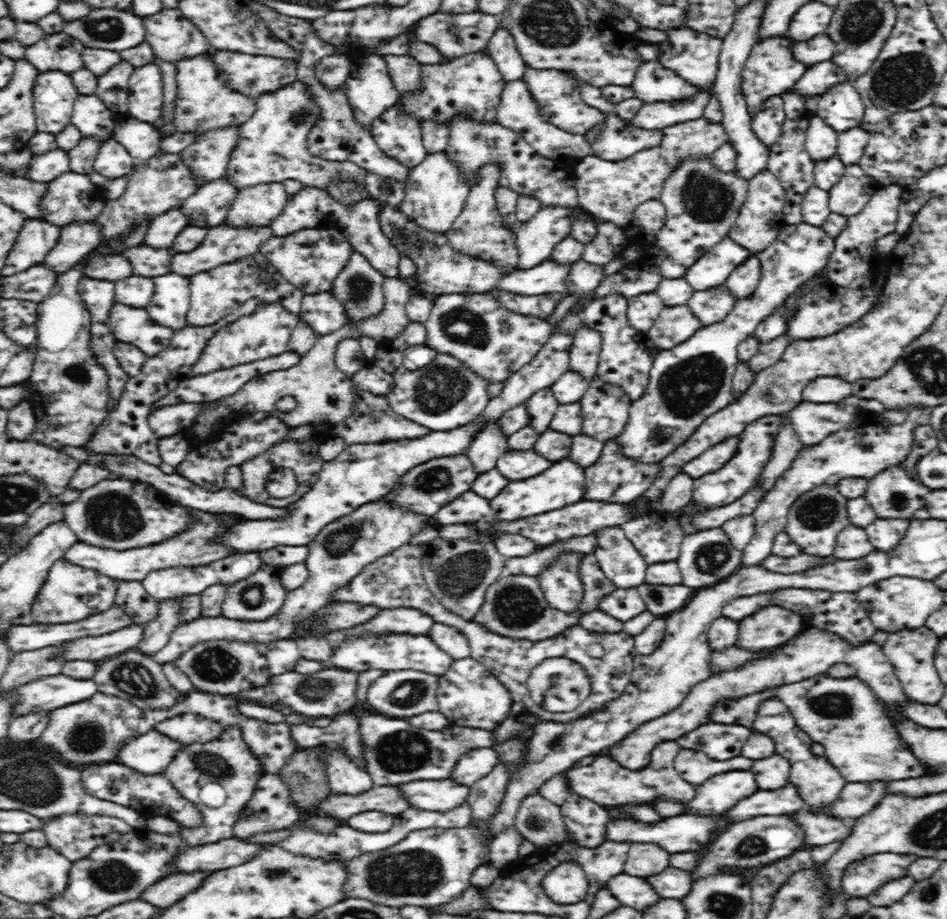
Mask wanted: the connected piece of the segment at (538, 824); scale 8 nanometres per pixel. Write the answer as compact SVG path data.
M538 792L521 800L514 827L537 848L567 842L569 834L561 806L546 800Z

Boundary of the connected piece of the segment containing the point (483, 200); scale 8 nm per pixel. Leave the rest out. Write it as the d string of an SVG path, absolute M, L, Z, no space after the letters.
M497 162L480 168L476 183L471 184L467 203L445 235L452 250L473 256L478 260L492 262L500 270L512 270L517 266L519 250L516 246L516 233L504 226L504 219L496 208L494 189L499 187L500 171Z

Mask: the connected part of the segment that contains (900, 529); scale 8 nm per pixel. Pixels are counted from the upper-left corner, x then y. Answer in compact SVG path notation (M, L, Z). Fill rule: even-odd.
M877 517L872 524L865 526L866 534L876 550L884 551L898 546L900 539L906 534L908 520L881 519Z

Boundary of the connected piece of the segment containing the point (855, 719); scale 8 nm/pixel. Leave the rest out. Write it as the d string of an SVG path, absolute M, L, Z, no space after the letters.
M828 674L780 686L774 690L750 694L738 700L720 702L714 706L712 722L720 724L742 724L752 728L756 712L764 700L782 700L796 724L812 738L814 743L824 746L824 757L836 766L850 783L864 783L864 780L904 780L912 776L924 776L924 768L916 764L916 756L908 743L900 736L892 719L886 715L886 707L874 691L860 678L832 678Z

